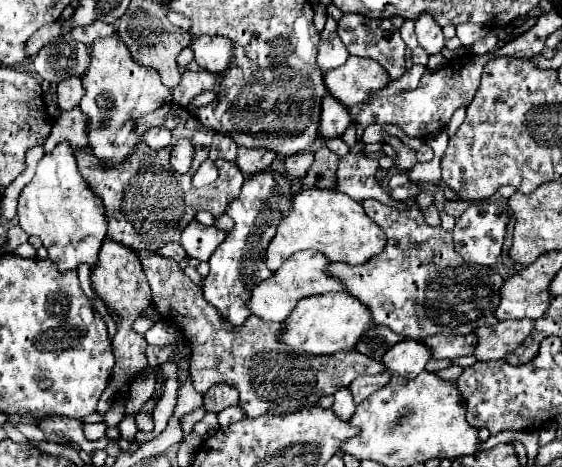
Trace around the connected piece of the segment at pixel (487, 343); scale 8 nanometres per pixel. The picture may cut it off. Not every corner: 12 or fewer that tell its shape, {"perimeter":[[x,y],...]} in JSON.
{"perimeter":[[523,318],[477,328],[473,356],[501,360],[515,352],[533,332]]}

